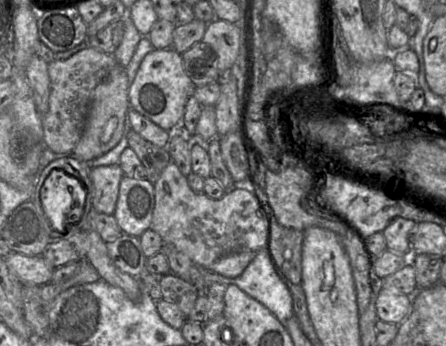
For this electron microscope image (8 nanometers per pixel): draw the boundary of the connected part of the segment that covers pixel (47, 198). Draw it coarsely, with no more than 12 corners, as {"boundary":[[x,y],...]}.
{"boundary":[[52,170],[40,191],[45,220],[71,230],[83,216],[82,180]]}

